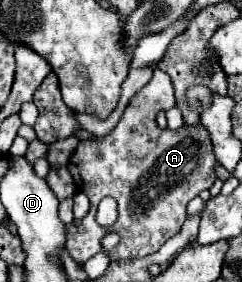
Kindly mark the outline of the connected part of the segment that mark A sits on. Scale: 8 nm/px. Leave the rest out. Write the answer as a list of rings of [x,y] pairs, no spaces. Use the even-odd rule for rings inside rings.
[[[153,71],[151,81],[131,99],[113,133],[99,137],[97,141],[79,141],[69,159],[69,171],[81,191],[89,197],[91,209],[83,219],[73,219],[65,225],[65,245],[75,261],[87,261],[101,253],[101,241],[107,233],[121,235],[119,245],[107,253],[111,261],[143,259],[157,253],[167,239],[181,231],[181,225],[187,219],[187,203],[217,181],[215,167],[219,161],[215,159],[211,137],[203,125],[185,125],[177,131],[157,127],[157,113],[171,109],[173,103],[175,89],[171,79],[163,71]],[[107,195],[115,197],[119,219],[113,227],[101,229],[95,223],[95,209]]]

